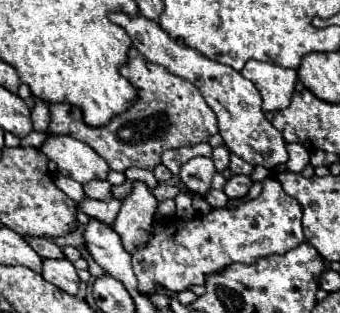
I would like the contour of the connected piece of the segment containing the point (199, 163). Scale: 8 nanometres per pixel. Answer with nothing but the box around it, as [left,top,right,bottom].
[179,156,215,196]

